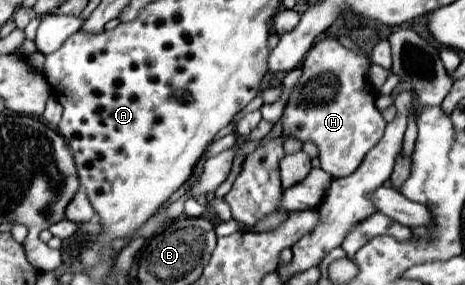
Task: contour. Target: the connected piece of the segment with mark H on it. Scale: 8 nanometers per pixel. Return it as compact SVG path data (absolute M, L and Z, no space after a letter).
M325 37L307 53L303 75L283 111L283 137L315 143L321 169L333 177L351 175L385 131L385 119L375 107L375 95L367 91L367 69L369 59L365 55L345 49L335 37Z

